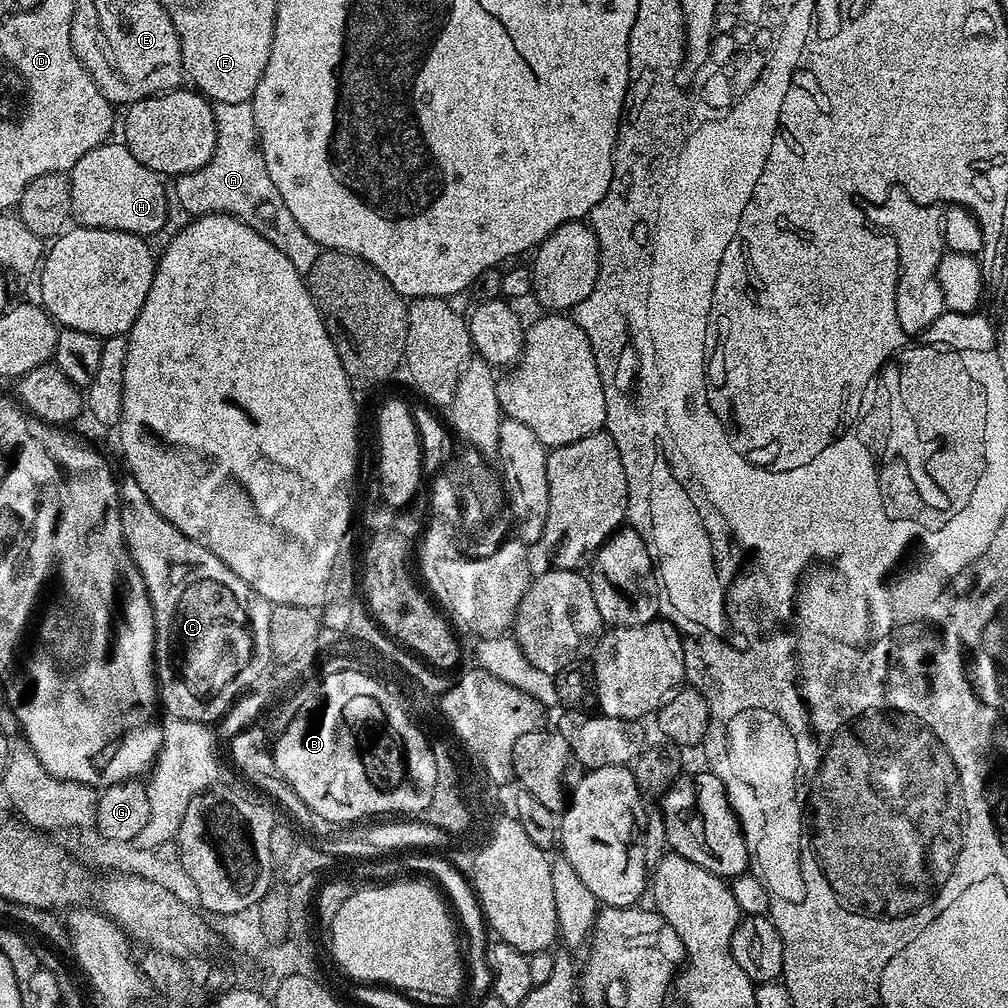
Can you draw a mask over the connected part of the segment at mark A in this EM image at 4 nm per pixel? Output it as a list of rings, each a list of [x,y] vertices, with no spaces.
[[[222,102],[216,104],[212,109],[212,118],[216,121],[216,145],[212,148],[212,157],[198,170],[175,177],[175,203],[177,200],[181,210],[189,212],[187,215],[192,218],[207,216],[210,212],[225,212],[227,216],[238,218],[246,226],[262,234],[266,242],[278,246],[278,250],[282,250],[282,254],[286,254],[286,258],[294,262],[294,270],[307,274],[310,266],[318,262],[322,249],[314,242],[314,238],[310,238],[310,234],[306,234],[306,230],[302,230],[302,226],[298,226],[294,214],[286,210],[286,202],[282,202],[282,194],[278,194],[270,174],[266,174],[266,162],[262,158],[260,135],[254,126],[254,110],[251,103]]]

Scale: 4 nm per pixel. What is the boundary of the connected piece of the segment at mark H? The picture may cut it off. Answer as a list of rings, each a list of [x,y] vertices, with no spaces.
[[[105,142],[82,154],[68,176],[75,223],[86,228],[119,228],[135,236],[152,238],[168,220],[169,189],[164,189],[160,173],[142,166],[123,143],[112,143]]]

